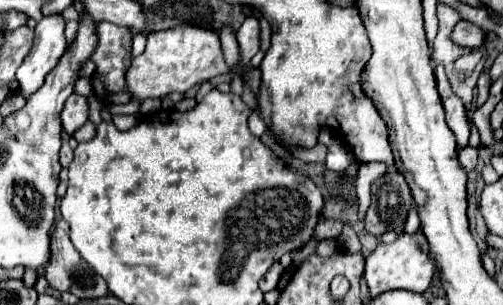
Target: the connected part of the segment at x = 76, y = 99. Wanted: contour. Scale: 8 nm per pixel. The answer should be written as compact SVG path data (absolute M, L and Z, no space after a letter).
M71 94L69 100L65 102L65 108L61 112L61 120L63 120L63 130L73 136L73 132L77 128L81 128L87 120L89 120L89 104L85 96L79 94Z

